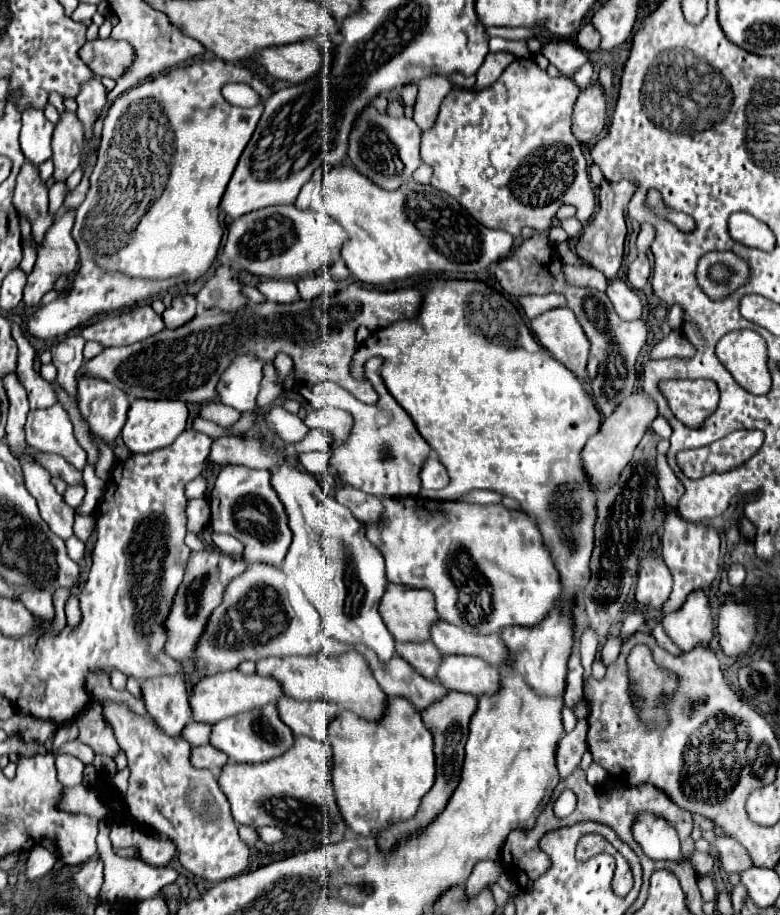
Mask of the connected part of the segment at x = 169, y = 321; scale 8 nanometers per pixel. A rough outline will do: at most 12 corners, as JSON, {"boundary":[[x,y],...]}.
{"boundary":[[192,294],[174,298],[162,314],[166,328],[192,320],[198,302]]}

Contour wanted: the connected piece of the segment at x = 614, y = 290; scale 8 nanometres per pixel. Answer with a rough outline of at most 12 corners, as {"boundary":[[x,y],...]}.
{"boundary":[[612,280],[606,296],[622,320],[642,318],[642,300],[624,280]]}

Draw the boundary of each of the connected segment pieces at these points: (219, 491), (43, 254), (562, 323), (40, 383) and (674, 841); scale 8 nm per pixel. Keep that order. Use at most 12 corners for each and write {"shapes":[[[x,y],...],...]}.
{"shapes":[[[224,466],[212,530],[242,556],[282,564],[292,532],[268,470]],[[74,212],[56,218],[24,286],[22,302],[40,304],[60,274],[78,266]],[[570,308],[530,322],[540,344],[578,378],[590,344]],[[16,324],[16,374],[30,408],[56,404],[54,386],[34,370],[34,348]],[[644,812],[634,838],[654,860],[682,860],[678,834]]]}

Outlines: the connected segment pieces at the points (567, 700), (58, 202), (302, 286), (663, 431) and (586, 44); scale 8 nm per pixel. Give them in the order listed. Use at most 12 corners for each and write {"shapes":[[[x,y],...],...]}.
{"shapes":[[[574,650],[568,660],[564,704],[582,700],[582,664]],[[66,182],[50,188],[50,214],[56,214],[68,194]],[[326,274],[296,280],[302,298],[336,294],[338,284]],[[656,416],[652,422],[660,438],[670,438],[670,424],[662,416]],[[584,24],[576,42],[584,52],[600,46],[600,34],[592,24]]]}

